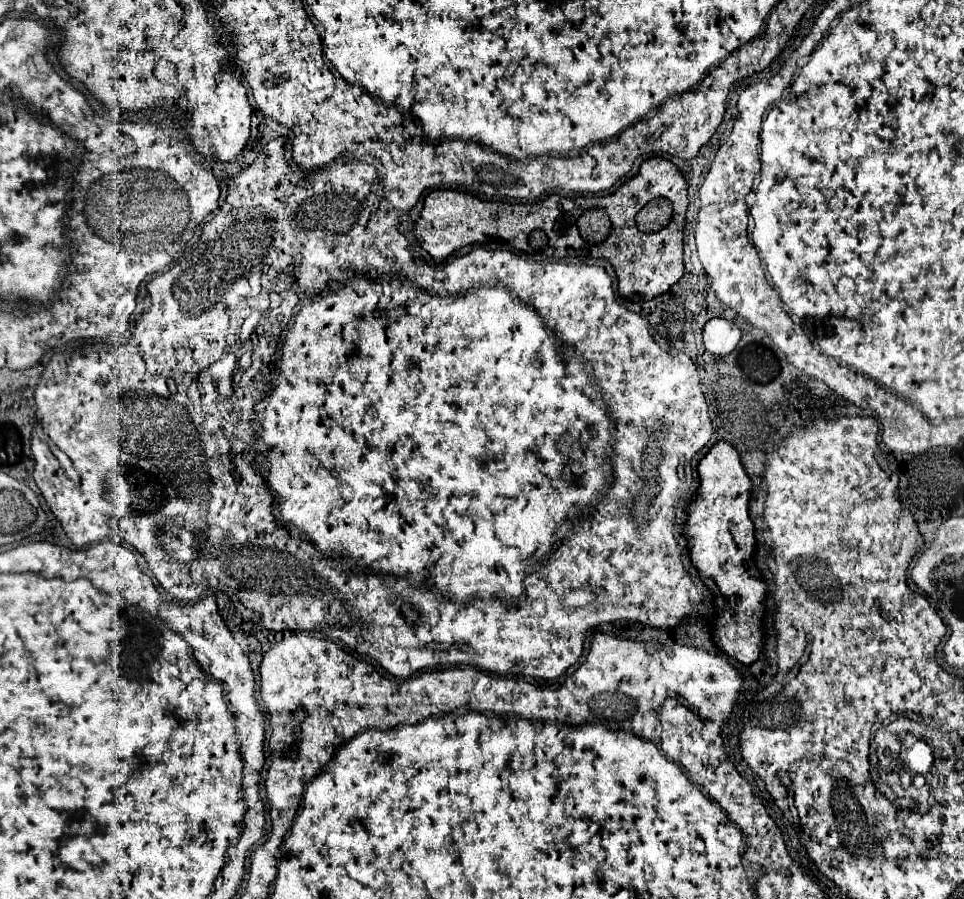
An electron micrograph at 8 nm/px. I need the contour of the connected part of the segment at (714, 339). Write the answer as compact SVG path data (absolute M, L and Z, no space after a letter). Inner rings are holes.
M712 318L704 326L704 346L714 356L730 354L740 342L740 328L724 318Z

